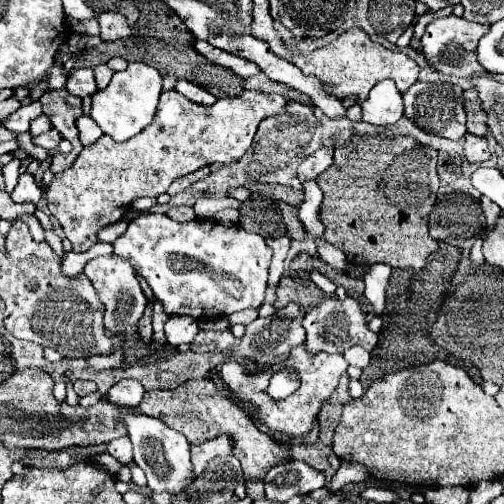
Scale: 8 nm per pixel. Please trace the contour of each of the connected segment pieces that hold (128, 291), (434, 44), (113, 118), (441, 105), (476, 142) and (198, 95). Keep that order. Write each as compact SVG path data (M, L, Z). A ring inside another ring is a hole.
M111 254L111 256L99 256L99 258L89 260L85 264L83 272L93 282L95 290L97 290L97 296L99 296L99 300L105 306L103 326L107 328L107 332L111 332L111 334L123 334L125 338L137 342L141 336L135 330L135 326L137 326L139 318L143 316L147 300L145 300L143 290L141 290L137 278L135 278L135 268L127 260Z
M447 16L447 18L437 18L433 20L427 28L425 34L421 38L423 44L423 56L427 60L427 64L445 76L457 76L457 78L475 78L475 76L493 76L497 80L503 80L499 74L489 74L487 70L481 68L481 64L477 62L475 56L475 48L477 42L483 34L487 34L489 26L487 24L477 24L477 22L469 22L465 18L457 18L457 16Z
M133 62L129 64L127 70L115 72L105 90L93 94L89 116L99 124L103 134L111 136L115 142L125 142L151 124L159 96L161 96L161 74L143 62Z
M415 82L405 94L405 116L411 118L419 128L425 132L439 134L449 140L459 140L463 138L465 130L465 110L463 110L463 88L455 86L451 82L435 82L435 84L425 84L425 82Z
M465 134L465 144L463 144L463 152L465 152L465 160L471 164L477 162L485 162L489 160L489 150L487 150L487 140L473 136L473 134Z
M177 80L175 90L177 90L179 94L183 94L185 98L189 98L191 102L197 102L197 104L203 104L203 106L211 106L211 104L215 104L215 100L217 100L211 92L203 90L201 86L197 86L197 84L189 82L189 80Z

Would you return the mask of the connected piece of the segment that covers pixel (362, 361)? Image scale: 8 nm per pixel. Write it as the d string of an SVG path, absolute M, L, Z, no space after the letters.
M353 346L353 348L349 348L347 352L343 352L343 356L345 356L345 360L347 360L349 364L353 364L353 366L359 366L359 368L365 368L365 366L369 364L369 360L371 360L371 354L369 354L367 350L359 348L359 346Z

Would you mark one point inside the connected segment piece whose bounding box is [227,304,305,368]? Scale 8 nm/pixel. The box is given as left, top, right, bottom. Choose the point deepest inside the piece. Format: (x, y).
(266, 339)

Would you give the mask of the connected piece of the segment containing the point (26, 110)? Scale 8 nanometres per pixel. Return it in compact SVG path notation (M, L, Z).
M35 100L35 102L31 102L31 104L21 106L17 112L9 114L9 116L5 118L3 126L5 126L7 130L13 130L13 132L27 132L27 130L29 130L29 122L31 122L33 118L37 118L41 112L43 112L43 110L41 110L41 102Z

